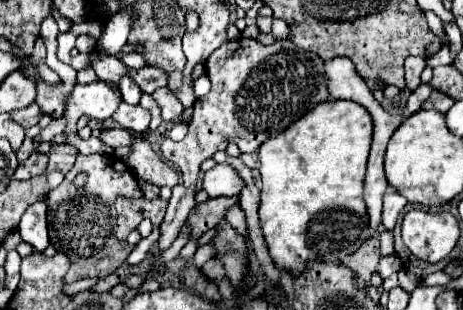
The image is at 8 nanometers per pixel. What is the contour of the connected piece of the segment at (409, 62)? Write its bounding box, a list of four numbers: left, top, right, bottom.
[404,56,426,92]

